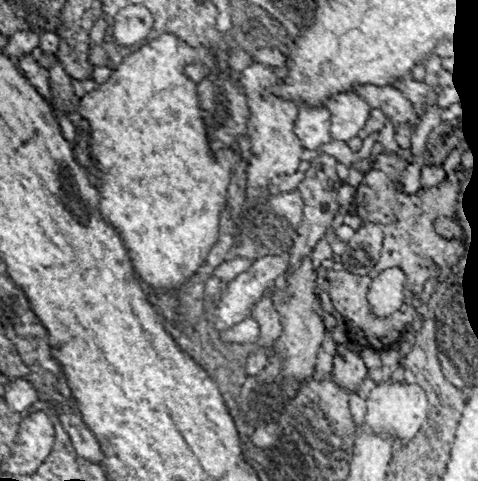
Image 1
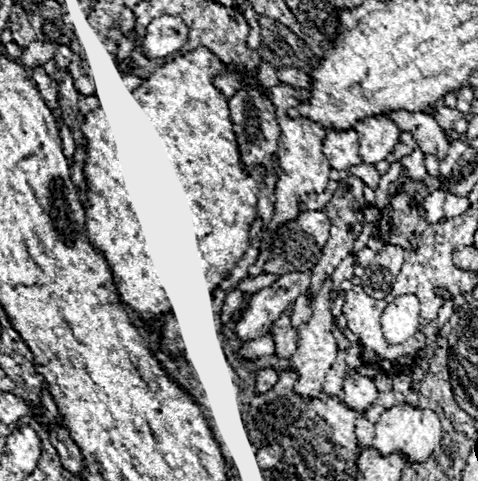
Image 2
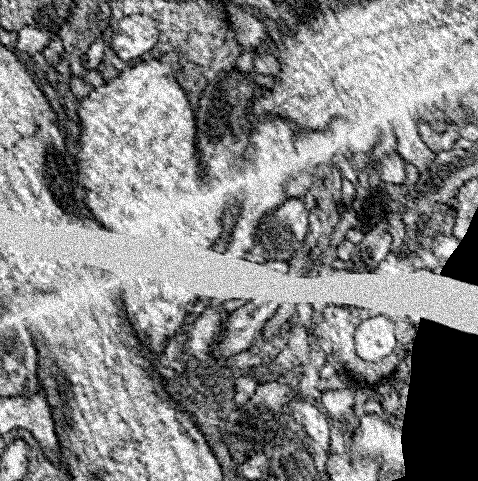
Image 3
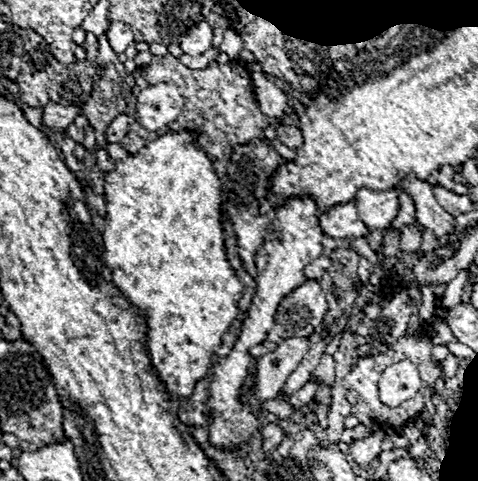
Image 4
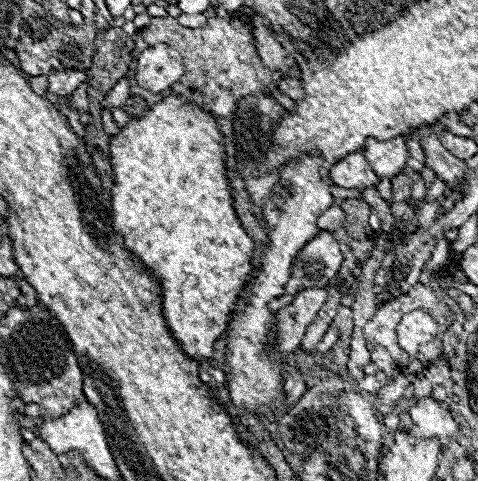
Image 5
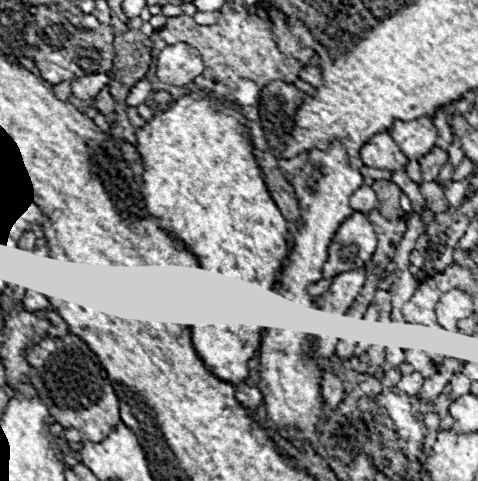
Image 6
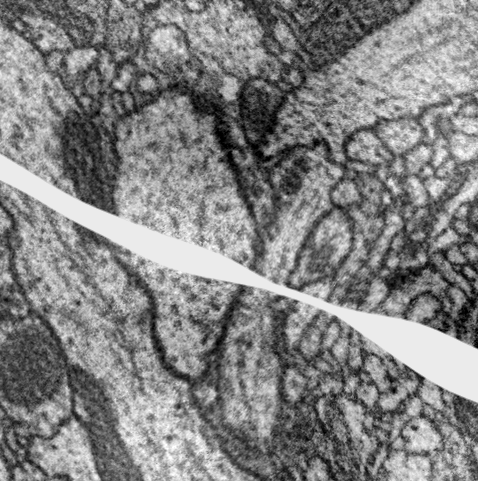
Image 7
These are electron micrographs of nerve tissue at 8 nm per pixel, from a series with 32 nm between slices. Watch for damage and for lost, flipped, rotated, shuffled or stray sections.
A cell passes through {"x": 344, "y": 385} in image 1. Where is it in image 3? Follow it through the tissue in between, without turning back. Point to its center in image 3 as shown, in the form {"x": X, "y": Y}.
{"x": 339, "y": 403}

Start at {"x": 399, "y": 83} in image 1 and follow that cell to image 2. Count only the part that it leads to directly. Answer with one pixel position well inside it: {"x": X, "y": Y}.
{"x": 445, "y": 116}

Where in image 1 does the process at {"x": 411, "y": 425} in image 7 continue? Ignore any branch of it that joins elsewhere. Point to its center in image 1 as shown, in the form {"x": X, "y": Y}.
{"x": 399, "y": 410}

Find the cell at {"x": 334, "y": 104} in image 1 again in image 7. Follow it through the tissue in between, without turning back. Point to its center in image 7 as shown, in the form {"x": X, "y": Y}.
{"x": 403, "y": 137}

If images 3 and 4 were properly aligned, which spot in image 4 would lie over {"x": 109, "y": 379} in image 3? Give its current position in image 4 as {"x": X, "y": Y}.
{"x": 137, "y": 427}

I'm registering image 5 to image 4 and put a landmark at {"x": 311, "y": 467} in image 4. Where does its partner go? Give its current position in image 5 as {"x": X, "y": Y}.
{"x": 334, "y": 418}

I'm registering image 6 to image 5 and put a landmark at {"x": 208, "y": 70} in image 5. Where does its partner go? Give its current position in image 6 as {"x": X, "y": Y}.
{"x": 228, "y": 64}

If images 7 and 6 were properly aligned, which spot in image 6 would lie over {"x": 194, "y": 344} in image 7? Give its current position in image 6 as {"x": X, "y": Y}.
{"x": 233, "y": 352}

